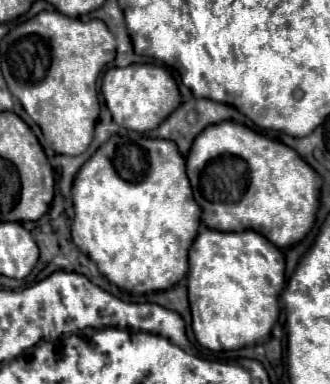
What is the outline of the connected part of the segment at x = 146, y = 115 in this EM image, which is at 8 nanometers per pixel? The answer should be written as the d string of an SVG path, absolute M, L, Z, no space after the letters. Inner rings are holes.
M131 64L127 68L111 68L103 76L101 92L113 120L119 126L135 132L157 128L181 104L181 94L175 78L157 64Z

